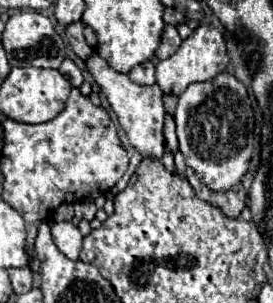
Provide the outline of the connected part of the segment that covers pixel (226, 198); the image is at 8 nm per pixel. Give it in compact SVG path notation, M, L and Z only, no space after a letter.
M187 167L187 181L191 183L191 187L195 189L195 193L197 193L199 199L203 199L203 201L219 207L219 209L221 209L227 217L231 217L231 219L239 217L241 211L243 211L245 205L247 205L247 193L245 193L245 189L243 189L241 183L235 185L235 187L233 187L231 191L227 191L227 193L211 193L205 185L199 183L199 179L195 177L195 173L193 173L189 167Z

